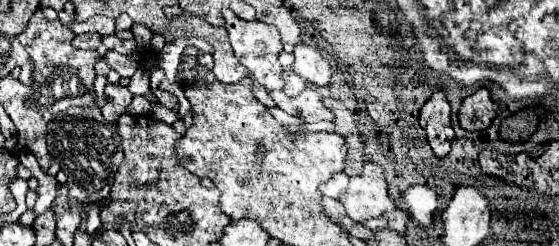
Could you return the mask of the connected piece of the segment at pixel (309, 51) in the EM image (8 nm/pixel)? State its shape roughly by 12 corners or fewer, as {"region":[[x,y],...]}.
{"region":[[308,45],[294,47],[294,73],[328,85],[330,63]]}

